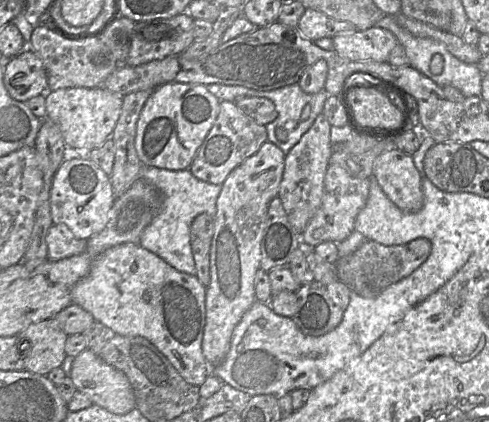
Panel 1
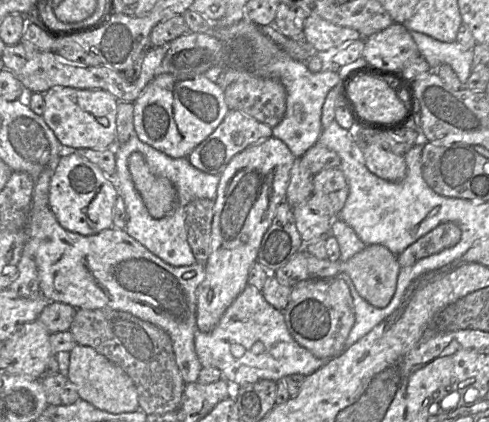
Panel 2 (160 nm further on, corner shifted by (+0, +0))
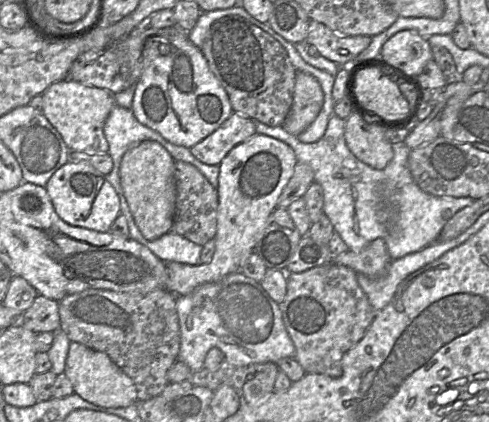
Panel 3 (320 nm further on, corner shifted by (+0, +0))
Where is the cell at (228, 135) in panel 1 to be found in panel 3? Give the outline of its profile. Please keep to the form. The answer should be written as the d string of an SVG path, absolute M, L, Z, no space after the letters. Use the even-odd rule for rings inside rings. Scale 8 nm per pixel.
M233 111L214 132L190 148L191 153L205 164L220 165L232 148L256 133L253 119Z

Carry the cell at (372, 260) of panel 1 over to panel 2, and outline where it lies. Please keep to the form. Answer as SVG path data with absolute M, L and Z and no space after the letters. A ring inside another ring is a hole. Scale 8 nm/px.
M453 222L441 223L405 248L397 256L397 261L400 267L410 266L422 258L456 245L460 238L458 225Z

